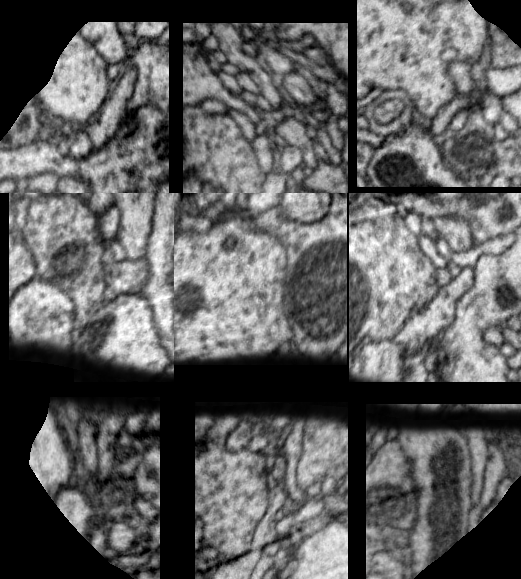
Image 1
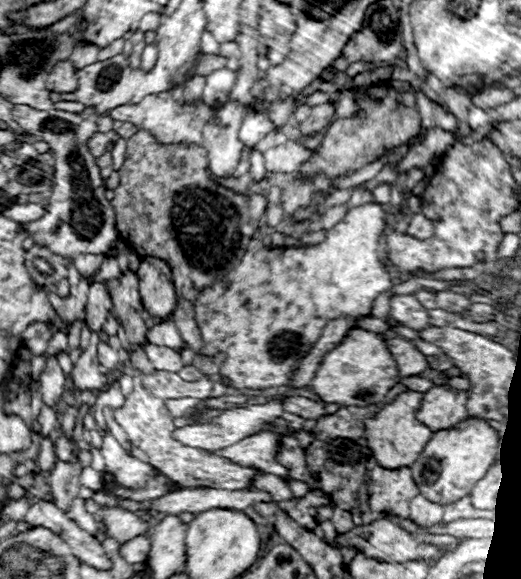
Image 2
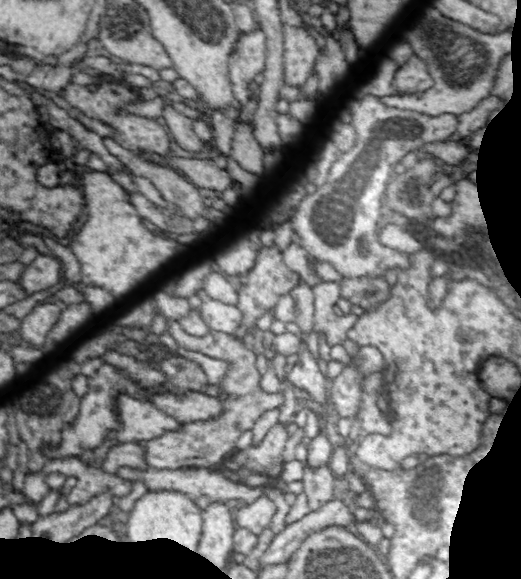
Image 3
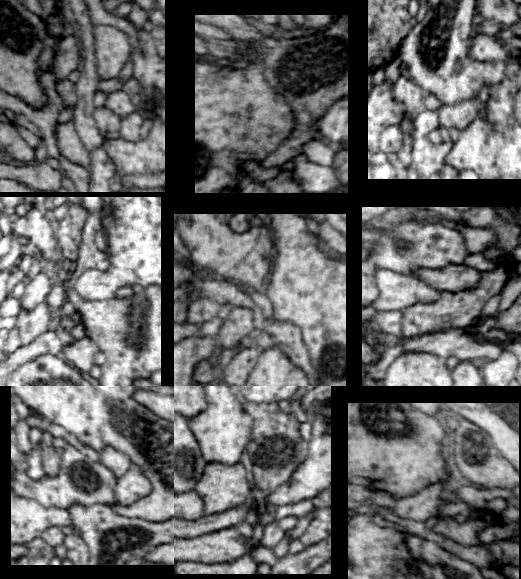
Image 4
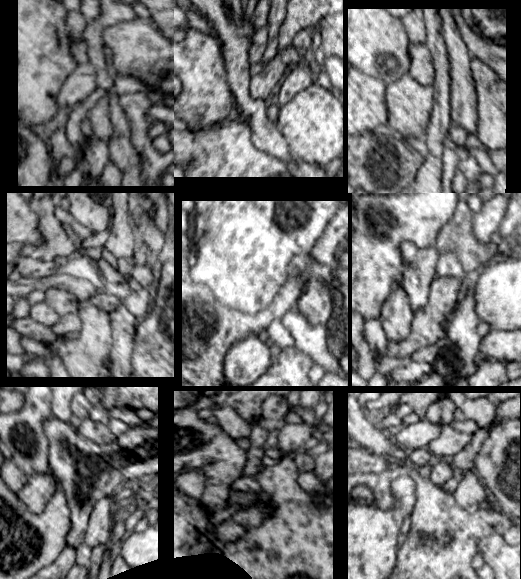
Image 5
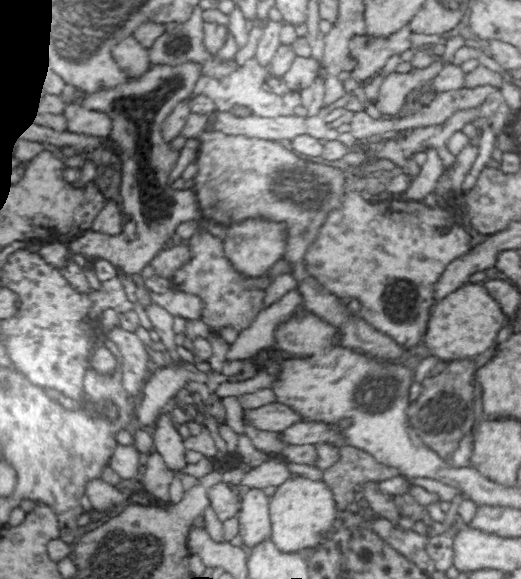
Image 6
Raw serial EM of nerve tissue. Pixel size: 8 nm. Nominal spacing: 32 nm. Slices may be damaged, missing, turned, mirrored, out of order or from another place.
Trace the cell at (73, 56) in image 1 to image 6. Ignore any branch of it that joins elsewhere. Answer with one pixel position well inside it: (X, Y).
(302, 509)

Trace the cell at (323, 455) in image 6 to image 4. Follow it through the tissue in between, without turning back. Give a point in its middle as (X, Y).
(390, 323)

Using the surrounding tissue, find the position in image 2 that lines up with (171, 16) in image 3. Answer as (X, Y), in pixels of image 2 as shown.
(351, 5)

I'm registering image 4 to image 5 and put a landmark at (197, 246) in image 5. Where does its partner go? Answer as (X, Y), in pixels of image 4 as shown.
(226, 69)

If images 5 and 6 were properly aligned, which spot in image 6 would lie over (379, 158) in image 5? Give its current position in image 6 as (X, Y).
(449, 409)

